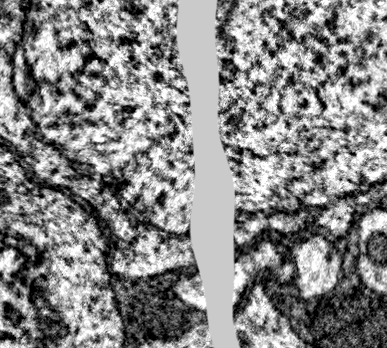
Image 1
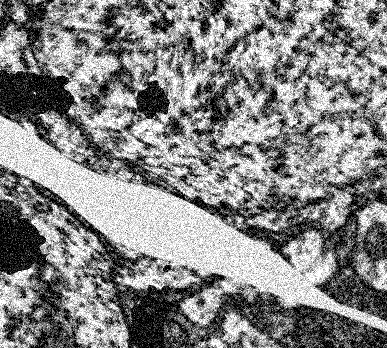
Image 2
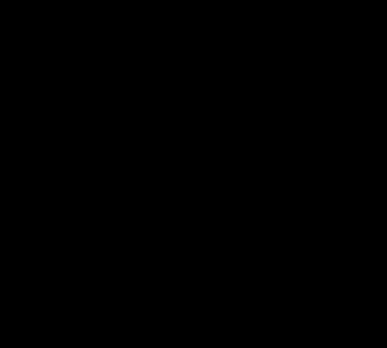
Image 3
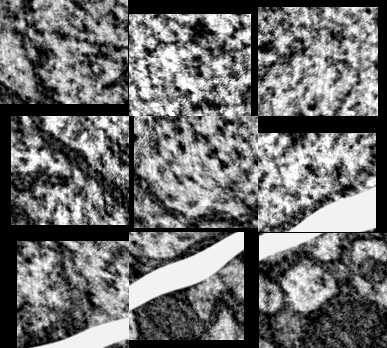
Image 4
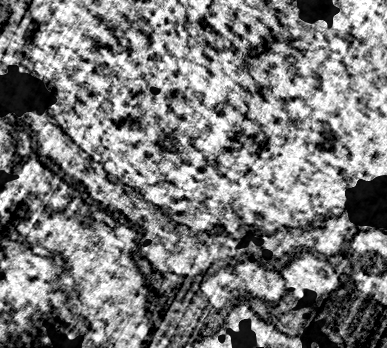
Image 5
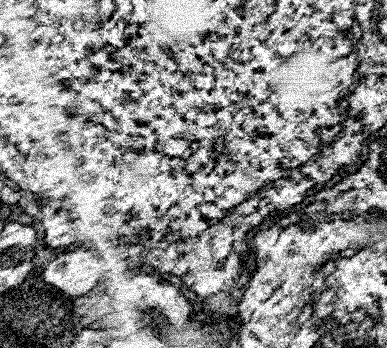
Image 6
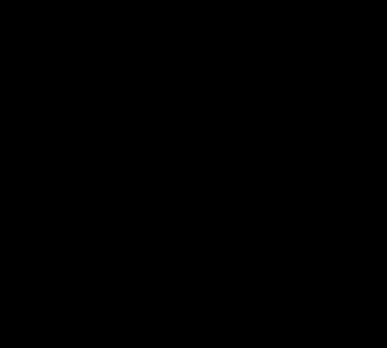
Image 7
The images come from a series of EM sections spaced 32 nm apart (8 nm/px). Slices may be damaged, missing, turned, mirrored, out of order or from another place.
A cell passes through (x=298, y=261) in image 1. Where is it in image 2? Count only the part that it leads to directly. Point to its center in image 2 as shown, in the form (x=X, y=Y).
(x=311, y=261)

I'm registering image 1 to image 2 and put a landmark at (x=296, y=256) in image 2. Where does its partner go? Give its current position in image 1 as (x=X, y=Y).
(x=304, y=265)

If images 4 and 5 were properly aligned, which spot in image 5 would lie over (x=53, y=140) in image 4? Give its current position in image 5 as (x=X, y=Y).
(x=50, y=166)

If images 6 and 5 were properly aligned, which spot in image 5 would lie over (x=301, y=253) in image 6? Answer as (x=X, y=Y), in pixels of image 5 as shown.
(x=91, y=248)

